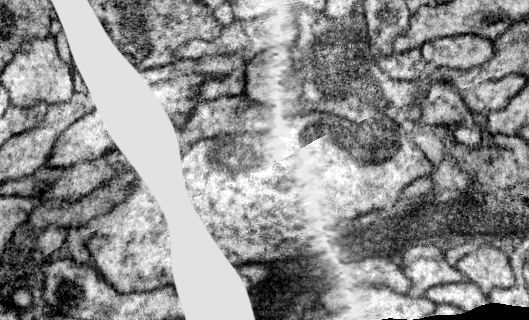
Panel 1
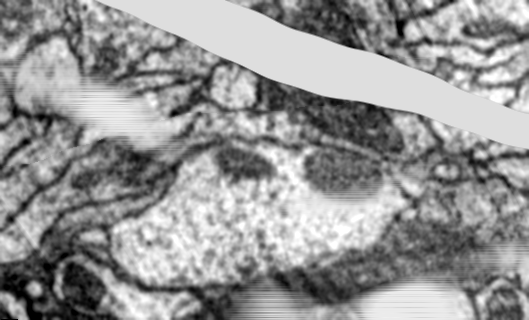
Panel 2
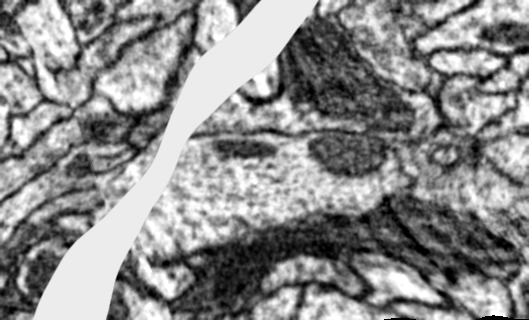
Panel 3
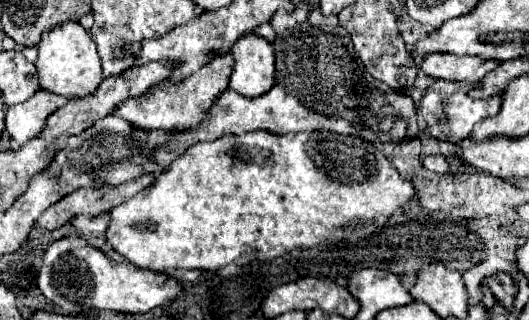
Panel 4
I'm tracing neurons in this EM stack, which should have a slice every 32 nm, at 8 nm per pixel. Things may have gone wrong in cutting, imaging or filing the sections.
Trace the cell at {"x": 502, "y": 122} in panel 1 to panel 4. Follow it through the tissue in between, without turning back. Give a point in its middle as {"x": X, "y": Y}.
{"x": 521, "y": 110}

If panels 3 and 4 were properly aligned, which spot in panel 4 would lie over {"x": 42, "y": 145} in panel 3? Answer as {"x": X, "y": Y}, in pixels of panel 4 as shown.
{"x": 40, "y": 136}

